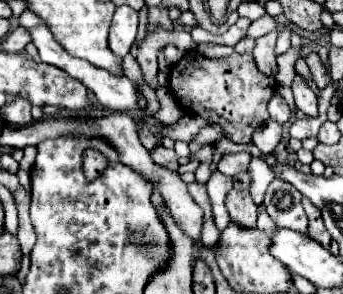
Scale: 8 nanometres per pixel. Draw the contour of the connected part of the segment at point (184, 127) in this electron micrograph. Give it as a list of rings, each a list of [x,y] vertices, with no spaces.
[[[183,116],[183,120],[173,126],[173,128],[167,128],[167,126],[161,126],[161,138],[173,138],[173,140],[185,140],[189,142],[199,128],[207,126],[207,122],[203,118],[197,118],[197,116]]]

